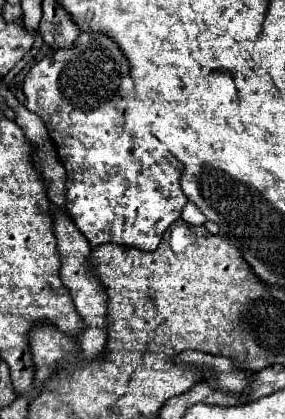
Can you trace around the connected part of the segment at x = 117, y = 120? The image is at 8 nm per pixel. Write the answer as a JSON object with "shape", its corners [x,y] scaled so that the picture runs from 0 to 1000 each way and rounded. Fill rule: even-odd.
{"shape":[[[284,76],[249,115],[179,124],[109,158],[81,200],[81,220],[95,229],[95,263],[144,277],[200,353],[207,382],[228,396],[228,492],[319,587],[389,578],[530,601],[558,587],[579,549],[635,520],[635,501],[656,487],[656,473],[628,444],[628,420],[642,411],[635,387],[628,401],[600,391],[600,382],[621,377],[607,377],[586,348],[537,325],[467,329],[432,315],[432,267],[446,258],[432,220],[460,196],[446,167],[453,158],[439,134],[382,91],[333,91],[305,76]]]}

